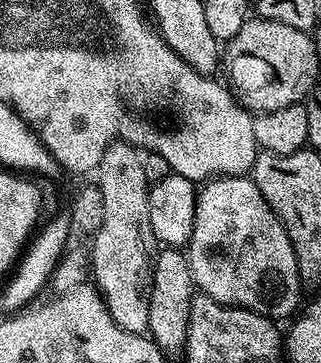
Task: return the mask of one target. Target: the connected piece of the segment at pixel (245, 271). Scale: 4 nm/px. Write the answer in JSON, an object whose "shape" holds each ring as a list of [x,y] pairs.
{"shape":[[[243,175],[214,177],[197,191],[195,221],[187,244],[187,256],[194,288],[223,305],[241,307],[244,311],[254,311],[268,319],[282,321],[285,318],[288,320],[302,302],[303,284],[291,237],[287,237],[287,229],[281,224],[271,205],[267,205],[263,193],[259,193],[252,178]]]}

